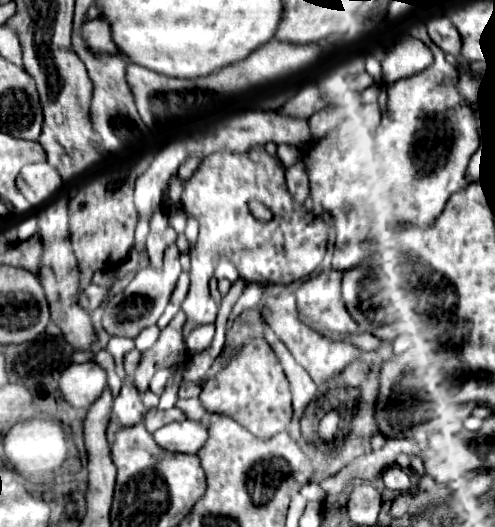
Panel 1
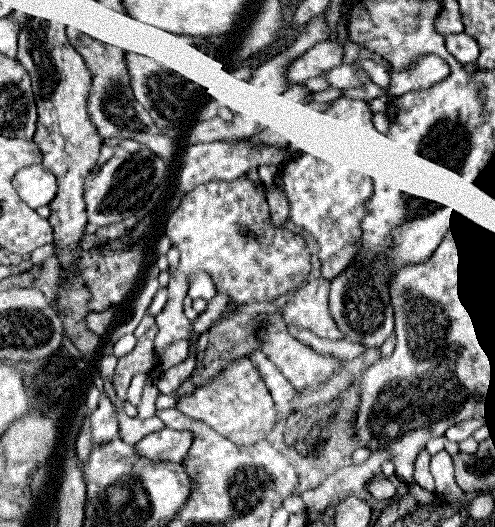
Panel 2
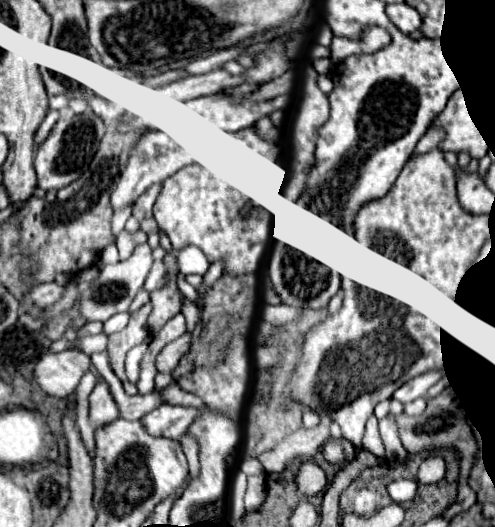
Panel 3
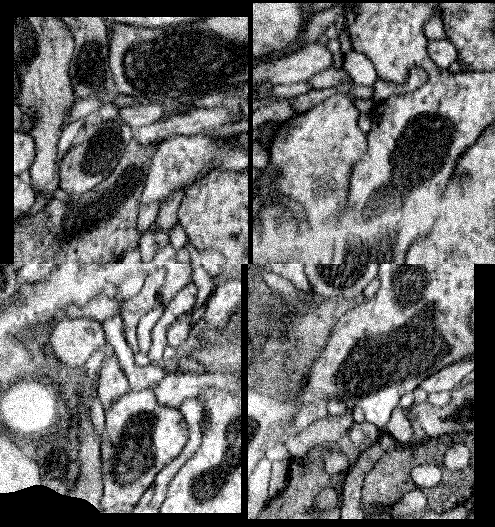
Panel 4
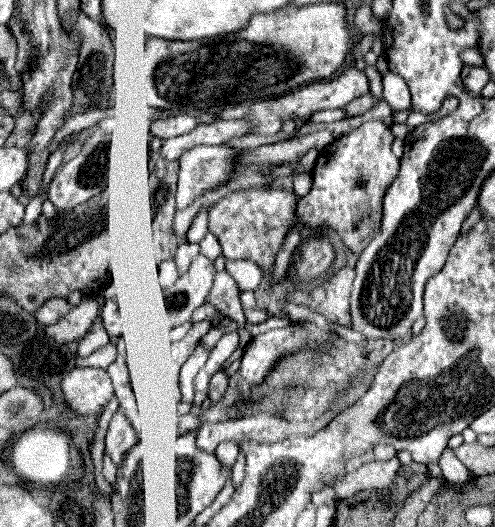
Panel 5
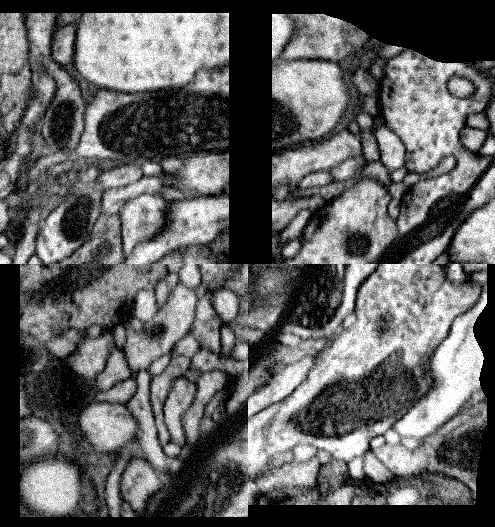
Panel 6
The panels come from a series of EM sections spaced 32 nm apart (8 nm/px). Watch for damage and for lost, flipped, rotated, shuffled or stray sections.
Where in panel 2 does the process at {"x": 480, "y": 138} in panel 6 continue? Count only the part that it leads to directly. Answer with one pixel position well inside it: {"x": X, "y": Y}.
{"x": 465, "y": 49}

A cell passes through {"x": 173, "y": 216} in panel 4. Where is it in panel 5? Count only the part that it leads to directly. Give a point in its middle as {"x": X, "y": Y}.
{"x": 198, "y": 230}

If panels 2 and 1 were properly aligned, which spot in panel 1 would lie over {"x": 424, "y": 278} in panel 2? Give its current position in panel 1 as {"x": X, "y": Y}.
{"x": 430, "y": 249}

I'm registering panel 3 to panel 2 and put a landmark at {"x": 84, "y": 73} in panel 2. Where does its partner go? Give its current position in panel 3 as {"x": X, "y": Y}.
{"x": 40, "y": 19}

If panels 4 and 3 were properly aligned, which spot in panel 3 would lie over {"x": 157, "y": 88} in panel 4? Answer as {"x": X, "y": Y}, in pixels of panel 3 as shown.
{"x": 139, "y": 59}

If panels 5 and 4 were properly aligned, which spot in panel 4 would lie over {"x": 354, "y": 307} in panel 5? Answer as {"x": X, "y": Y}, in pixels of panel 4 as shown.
{"x": 307, "y": 265}

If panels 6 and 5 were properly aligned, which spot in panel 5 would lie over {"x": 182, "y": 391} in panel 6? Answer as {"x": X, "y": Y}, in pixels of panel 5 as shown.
{"x": 200, "y": 353}

